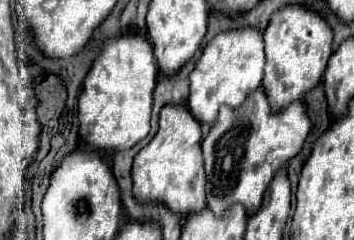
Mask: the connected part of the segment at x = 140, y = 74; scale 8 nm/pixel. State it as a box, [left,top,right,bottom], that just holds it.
[79,34,157,150]

